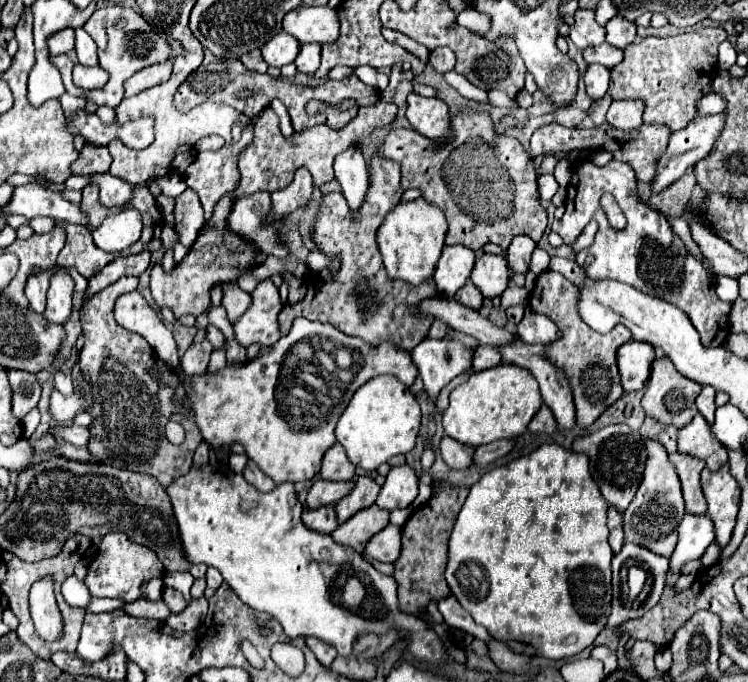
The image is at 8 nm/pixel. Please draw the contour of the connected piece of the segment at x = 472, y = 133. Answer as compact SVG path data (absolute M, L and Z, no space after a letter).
M463 107L459 115L453 115L453 141L443 147L435 147L433 141L419 135L413 129L391 129L391 133L383 141L383 153L387 159L401 163L401 185L403 189L421 189L423 199L437 205L447 219L447 237L445 245L465 245L473 251L481 249L487 241L497 243L499 247L507 249L511 237L515 235L529 235L535 243L539 243L545 227L547 227L547 213L539 203L537 193L537 175L533 169L533 159L523 149L523 145L513 137L501 137L495 131L495 125L487 111L467 109Z

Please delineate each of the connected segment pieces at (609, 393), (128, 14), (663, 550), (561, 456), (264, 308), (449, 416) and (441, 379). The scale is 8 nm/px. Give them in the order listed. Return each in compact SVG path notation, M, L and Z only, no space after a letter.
M545 271L539 275L535 289L529 295L529 305L535 313L549 317L563 331L563 337L551 345L547 345L547 357L559 369L567 373L567 379L573 389L573 399L577 407L577 425L589 427L611 403L615 403L623 395L623 387L619 383L619 371L615 365L615 351L631 339L625 327L615 327L613 331L601 335L587 327L577 311L579 289L567 281L563 275L555 271Z
M107 5L107 7L99 7L89 18L83 28L95 40L97 45L97 53L99 66L105 71L109 71L111 79L107 81L105 87L95 89L95 91L83 91L77 89L73 85L72 71L74 63L66 54L58 56L51 55L51 62L58 68L61 73L62 81L66 92L71 95L83 95L87 93L87 97L97 103L99 107L117 107L123 101L123 83L137 73L143 67L149 67L151 63L161 63L163 59L169 59L169 43L165 37L159 37L151 25L139 15L135 13L135 9L131 7L121 7L121 5Z
M643 439L647 449L647 463L643 471L643 479L639 485L639 491L631 505L625 509L623 517L623 529L625 529L625 541L643 545L657 555L671 557L677 545L677 527L685 515L685 503L681 495L681 483L677 477L675 467L671 465L665 447L655 439Z
M545 443L525 457L519 457L519 459L511 461L509 465L503 465L503 467L497 467L497 469L485 473L471 487L471 491L463 503L463 509L457 515L457 521L455 521L451 539L449 539L445 579L451 587L451 593L457 597L461 607L471 613L475 623L483 625L493 639L507 643L513 653L521 653L521 655L529 655L529 657L539 655L539 657L555 659L555 661L581 653L595 641L595 637L607 625L607 617L611 613L611 557L613 557L613 551L608 543L608 509L607 501L603 499L597 483L593 481L593 477L589 473L587 455L567 451L557 443Z
M263 279L251 293L251 299L251 307L237 323L233 323L235 341L243 347L249 347L251 343L271 347L281 337L277 323L277 315L281 311L279 289L271 279Z
M499 365L483 373L471 373L467 381L455 387L449 395L449 407L443 411L443 431L447 437L481 447L497 439L511 439L527 431L527 423L541 407L539 387L527 369L517 365Z
M425 339L411 351L411 357L425 383L427 395L435 401L451 379L471 369L473 349L455 339Z

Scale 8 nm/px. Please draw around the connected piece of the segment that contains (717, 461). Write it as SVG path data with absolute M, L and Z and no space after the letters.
M699 413L693 417L693 421L689 425L679 429L677 451L705 461L705 465L711 471L719 469L721 465L725 465L729 461L727 449L717 441L717 437L711 433L709 423Z

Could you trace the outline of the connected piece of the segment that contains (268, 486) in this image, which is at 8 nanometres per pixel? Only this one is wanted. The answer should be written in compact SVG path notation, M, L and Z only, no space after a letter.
M247 461L247 467L243 469L243 477L247 479L247 483L251 483L253 487L257 487L259 491L271 491L275 489L275 483L271 483L271 479L267 479L267 475L263 475L263 471L259 471L255 461Z

